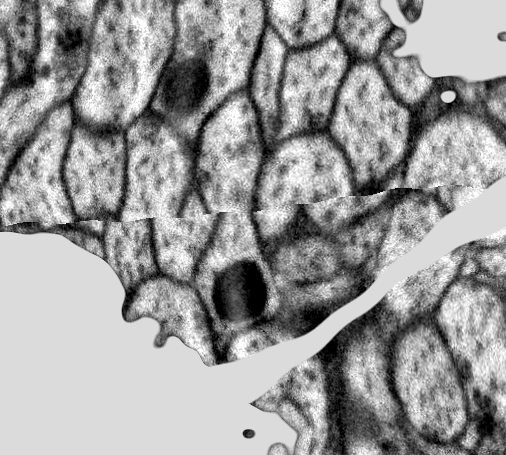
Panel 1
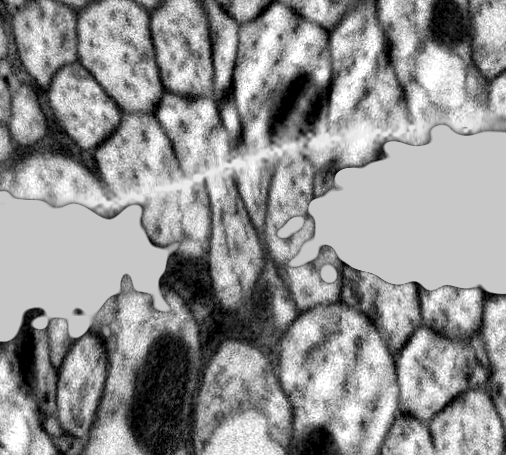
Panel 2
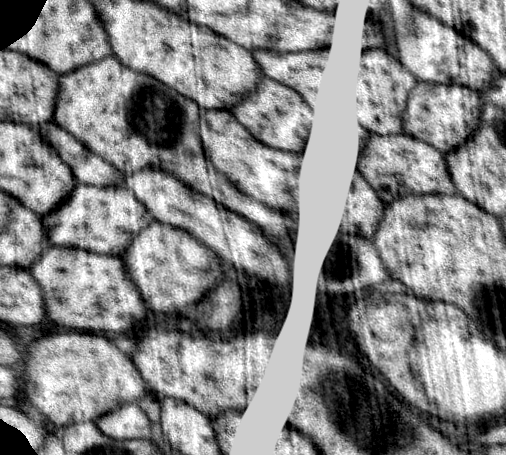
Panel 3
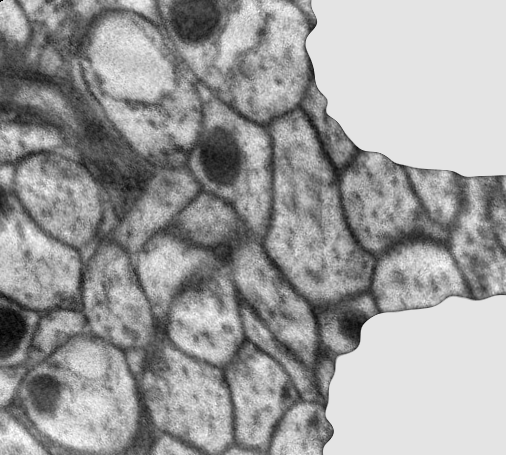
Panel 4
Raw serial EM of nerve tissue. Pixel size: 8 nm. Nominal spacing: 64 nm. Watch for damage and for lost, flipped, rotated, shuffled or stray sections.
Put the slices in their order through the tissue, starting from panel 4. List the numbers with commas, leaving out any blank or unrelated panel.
4, 1, 3, 2

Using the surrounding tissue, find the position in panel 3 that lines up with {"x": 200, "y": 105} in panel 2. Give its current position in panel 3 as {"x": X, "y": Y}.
{"x": 88, "y": 200}

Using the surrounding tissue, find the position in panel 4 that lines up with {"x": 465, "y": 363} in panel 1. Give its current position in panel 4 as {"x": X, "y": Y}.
{"x": 39, "y": 241}

